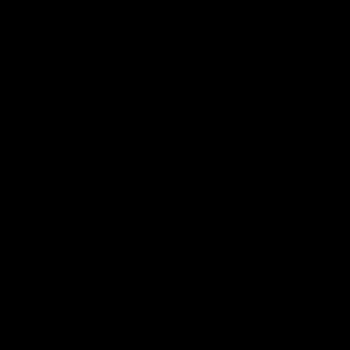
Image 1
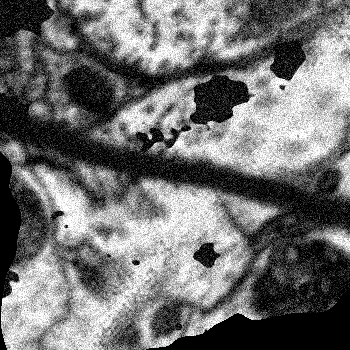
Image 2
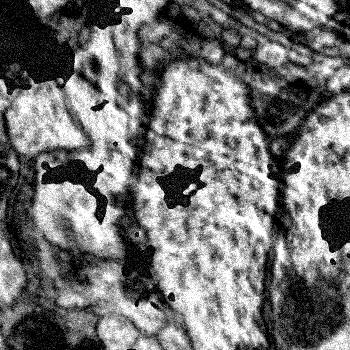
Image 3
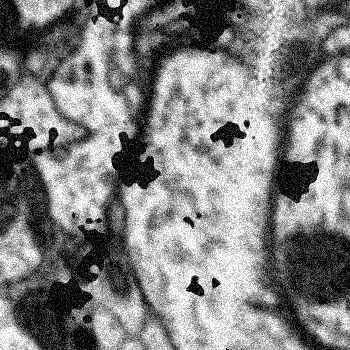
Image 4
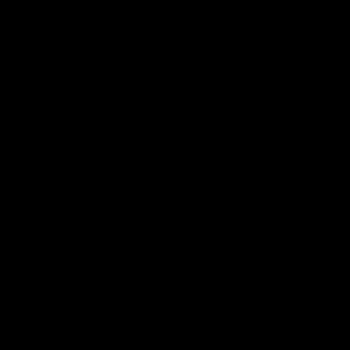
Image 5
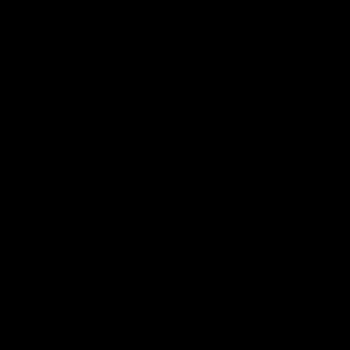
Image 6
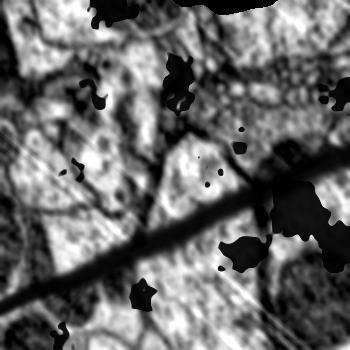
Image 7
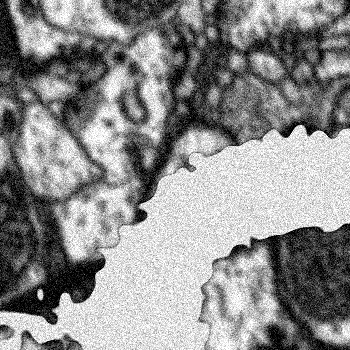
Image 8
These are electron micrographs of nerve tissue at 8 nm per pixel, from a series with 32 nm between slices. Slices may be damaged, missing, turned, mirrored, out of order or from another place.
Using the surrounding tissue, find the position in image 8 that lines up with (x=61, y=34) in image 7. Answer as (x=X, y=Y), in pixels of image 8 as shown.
(x=63, y=19)

